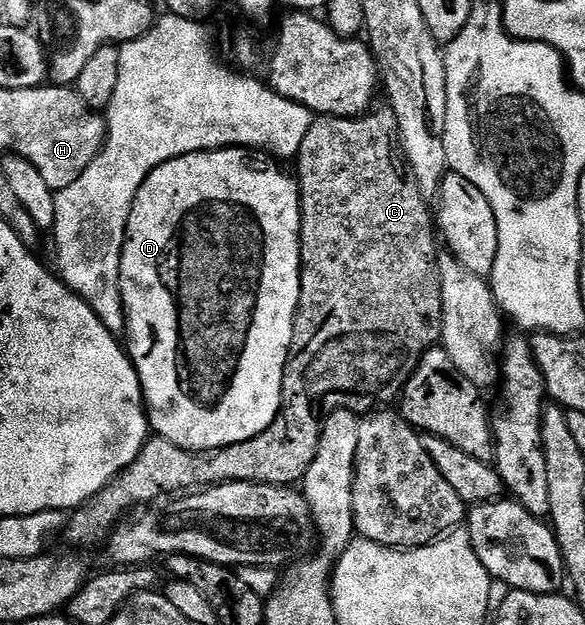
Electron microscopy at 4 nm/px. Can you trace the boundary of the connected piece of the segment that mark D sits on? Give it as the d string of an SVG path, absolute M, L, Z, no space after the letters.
M236 147L176 157L155 167L151 175L147 175L131 207L121 256L121 298L125 304L125 333L129 337L127 352L141 380L150 430L192 453L206 453L212 449L231 447L235 443L247 443L267 431L281 410L283 375L301 290L301 191L290 174L288 177L283 170L273 169L272 163L268 156Z

